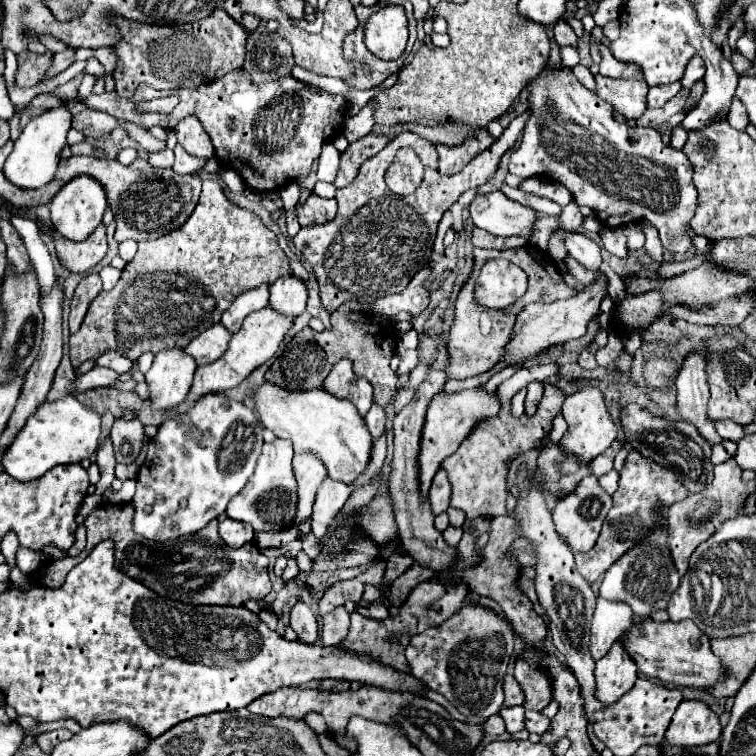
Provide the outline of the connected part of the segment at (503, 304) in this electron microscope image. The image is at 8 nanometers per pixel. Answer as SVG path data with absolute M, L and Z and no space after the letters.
M487 260L479 278L475 298L487 308L507 308L527 292L527 274L513 262Z

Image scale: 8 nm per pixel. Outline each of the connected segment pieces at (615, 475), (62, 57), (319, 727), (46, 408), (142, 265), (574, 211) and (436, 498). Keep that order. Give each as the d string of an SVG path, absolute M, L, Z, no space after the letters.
M611 470L611 472L607 472L599 478L599 484L603 486L603 490L607 490L607 494L613 494L617 490L617 482L619 482L619 472L617 470Z
M69 48L69 50L63 52L63 54L55 54L55 56L53 56L53 66L51 66L49 72L43 76L43 80L55 78L59 72L67 70L71 64L73 64L73 48Z
M310 712L307 714L305 721L317 735L328 732L327 725L320 714Z
M65 396L55 402L43 402L37 412L27 420L13 444L3 456L3 468L15 480L29 482L41 478L47 470L61 464L75 464L97 452L101 434L101 416L83 406L75 396Z
M213 180L203 182L203 192L197 208L189 220L155 240L139 242L135 258L123 268L123 274L117 286L111 292L101 292L79 328L71 334L71 364L77 368L85 360L97 360L107 350L117 350L129 360L137 360L145 352L161 352L165 348L185 348L197 334L217 324L223 312L231 302L245 290L251 290L259 284L273 284L279 276L289 276L291 266L281 250L277 236L263 226L263 222L249 210L243 210L227 200L221 186Z
M569 202L561 212L561 230L563 232L577 232L577 228L583 226L585 216L579 212L579 206L575 202Z
M441 468L435 478L433 478L433 484L428 493L431 510L435 516L445 512L449 508L449 500L451 500L451 484L447 480L447 474L445 470Z

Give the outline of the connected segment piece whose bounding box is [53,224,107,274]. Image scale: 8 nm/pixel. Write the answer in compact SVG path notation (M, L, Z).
M101 224L93 234L89 234L83 242L67 240L65 236L53 232L53 242L57 256L63 266L71 272L87 272L101 262L107 252L107 228Z

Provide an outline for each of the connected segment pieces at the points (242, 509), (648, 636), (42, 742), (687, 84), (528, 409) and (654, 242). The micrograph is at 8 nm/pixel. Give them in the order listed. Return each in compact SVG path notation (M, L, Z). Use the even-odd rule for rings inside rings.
M277 438L271 444L263 444L263 452L257 460L257 468L247 486L227 506L227 516L239 522L247 522L255 532L281 532L297 520L297 478L293 476L293 444ZM263 522L271 522L271 530L263 530Z
M645 620L641 624L633 624L625 632L623 640L627 652L637 662L639 672L645 674L647 678L659 680L665 686L707 692L707 688L725 680L725 668L721 668L721 660L713 656L709 636L705 636L693 620L681 622Z
M53 730L53 732L43 732L43 734L37 736L37 744L39 744L39 748L41 748L43 752L51 754L51 750L53 750L59 742L63 742L63 740L71 738L71 736L73 736L71 730Z
M695 56L695 58L687 64L687 70L685 70L685 76L683 76L681 84L683 84L683 88L691 90L691 88L693 88L693 84L695 84L697 80L701 80L703 76L705 76L704 61L701 60L699 56Z
M531 382L527 386L527 398L525 398L525 414L535 414L541 398L543 398L543 390L545 390L545 384L543 382Z
M648 223L642 225L645 233L645 250L651 258L658 264L663 262L663 247L657 229Z

